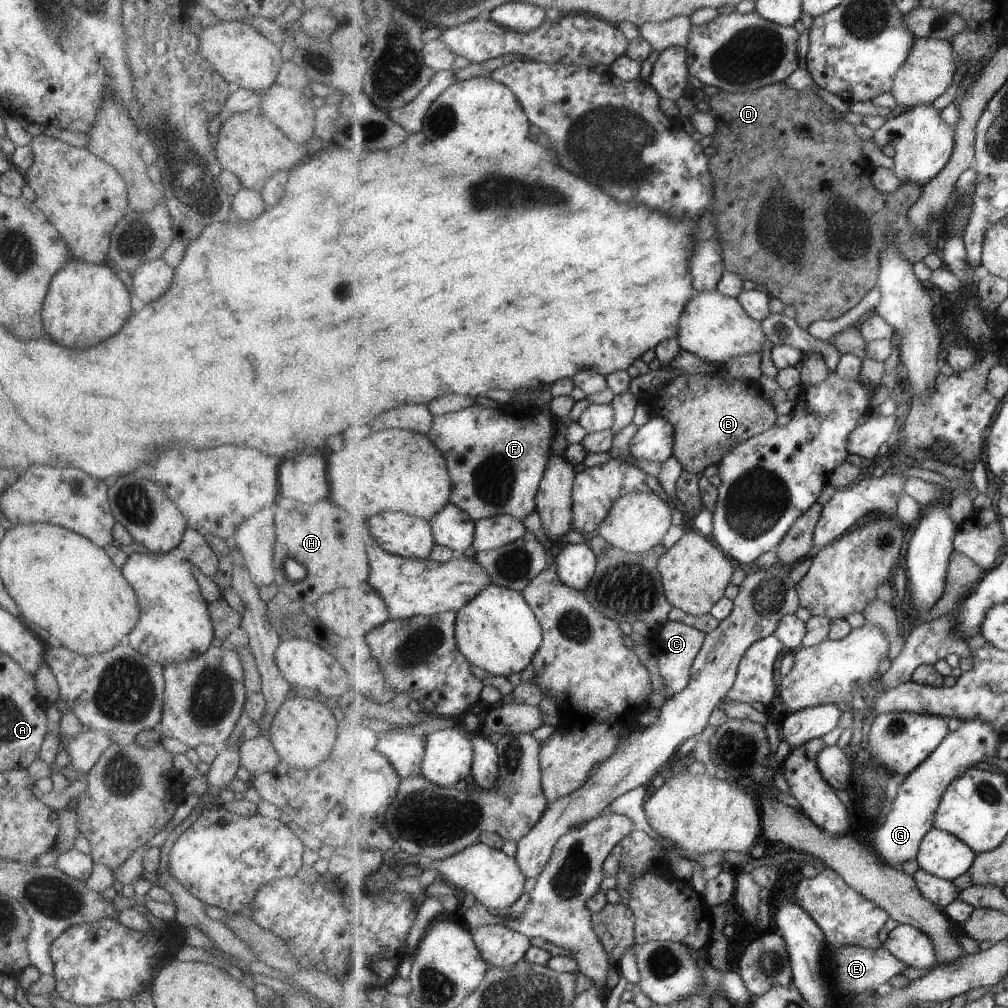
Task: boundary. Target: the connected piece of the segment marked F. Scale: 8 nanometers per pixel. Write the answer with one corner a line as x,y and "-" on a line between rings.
476,402
458,411
435,415
429,435
446,456
454,482
452,502
467,511
475,521
505,513
523,519
537,511
536,498
552,456
553,420
555,416
551,411
545,412
541,408
525,412
518,404
503,404
493,409

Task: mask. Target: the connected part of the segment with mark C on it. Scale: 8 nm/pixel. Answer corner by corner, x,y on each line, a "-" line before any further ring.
671,620
665,625
656,627
649,635
648,645
658,660
659,674
672,693
680,693
690,685
692,666
705,642
706,634
703,631

